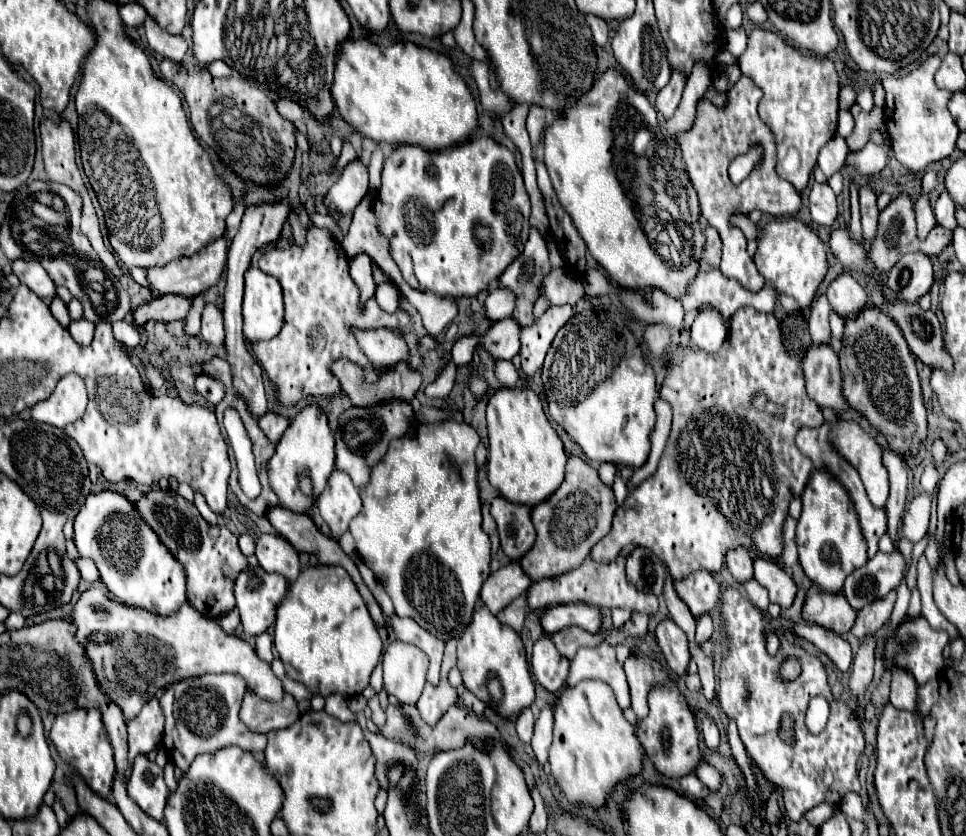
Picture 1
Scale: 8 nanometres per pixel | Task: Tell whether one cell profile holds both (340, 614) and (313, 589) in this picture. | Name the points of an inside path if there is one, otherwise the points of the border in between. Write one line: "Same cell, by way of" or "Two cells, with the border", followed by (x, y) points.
Same cell, by way of (338, 614)

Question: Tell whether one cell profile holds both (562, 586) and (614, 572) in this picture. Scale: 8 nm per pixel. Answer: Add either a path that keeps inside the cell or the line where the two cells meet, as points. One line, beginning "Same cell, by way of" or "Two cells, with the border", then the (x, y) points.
Same cell, by way of (564, 583)

